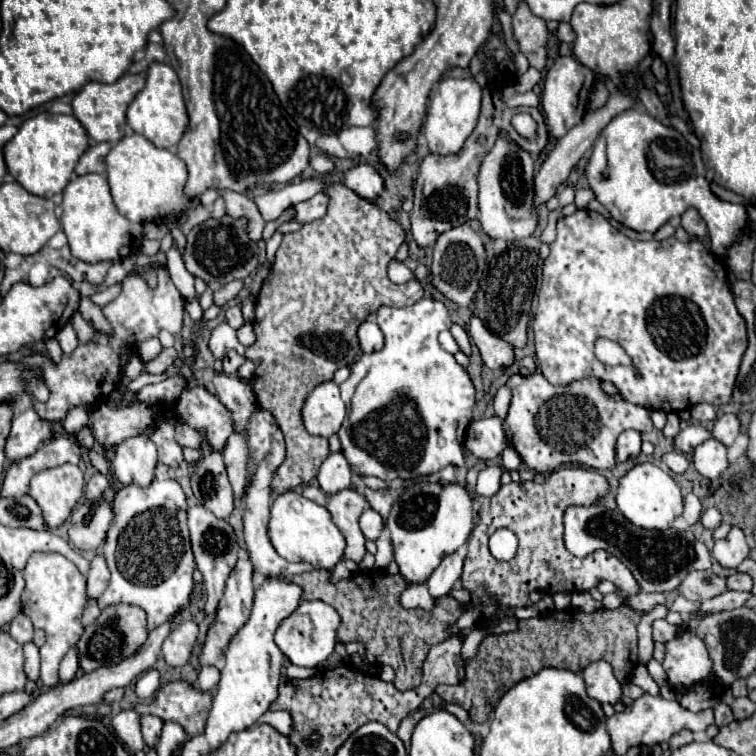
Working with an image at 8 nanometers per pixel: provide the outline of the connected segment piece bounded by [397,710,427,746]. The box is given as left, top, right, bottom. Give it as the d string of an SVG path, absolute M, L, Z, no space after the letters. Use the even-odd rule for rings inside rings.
M417 710L417 712L409 714L409 716L401 722L401 726L399 726L399 730L397 730L397 736L401 738L405 746L409 746L409 742L411 742L411 734L413 734L413 728L415 728L415 724L417 724L425 714L427 714L425 710Z

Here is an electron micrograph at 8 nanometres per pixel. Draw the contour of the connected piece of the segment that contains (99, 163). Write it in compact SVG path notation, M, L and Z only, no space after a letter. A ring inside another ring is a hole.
M106 142L91 146L91 148L81 156L81 160L79 160L77 168L75 168L75 174L77 174L77 176L91 174L91 172L105 174L105 157L109 153L110 149L110 144Z

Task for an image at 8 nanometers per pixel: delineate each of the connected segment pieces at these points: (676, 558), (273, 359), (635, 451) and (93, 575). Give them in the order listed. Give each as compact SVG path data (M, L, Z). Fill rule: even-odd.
M603 504L569 506L563 514L565 546L571 554L583 558L599 548L617 556L635 576L643 592L671 592L693 570L711 570L711 554L691 530L645 530L635 528L619 510L607 510Z
M331 184L325 192L331 202L329 210L323 218L305 224L303 230L291 232L283 236L283 242L275 254L275 264L271 268L269 278L263 282L263 288L255 300L255 344L245 348L245 358L253 360L259 366L277 366L271 370L263 370L255 376L255 396L257 406L273 414L277 426L285 436L285 460L275 470L271 490L275 494L289 492L291 488L309 484L311 478L317 476L321 462L329 456L327 438L311 436L301 420L303 400L311 394L317 384L333 380L337 368L351 366L357 360L359 344L357 344L357 328L361 322L375 314L379 306L397 306L405 308L423 298L423 288L417 280L409 280L405 284L393 284L387 278L387 264L397 254L397 248L405 240L405 232L397 220L393 220L387 212L377 208L373 202L359 198L355 192L345 188L343 184Z
M625 430L619 434L615 444L615 456L619 462L629 460L631 456L641 454L641 434L635 430Z
M97 554L91 560L91 568L87 574L87 596L97 598L107 588L107 582L109 582L107 562L103 560L103 554Z

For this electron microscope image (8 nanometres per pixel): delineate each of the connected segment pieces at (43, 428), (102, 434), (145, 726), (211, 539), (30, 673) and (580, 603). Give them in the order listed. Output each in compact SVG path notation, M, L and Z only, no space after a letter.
M23 393L14 404L11 432L5 444L7 460L15 462L37 452L37 448L51 438L51 424L41 420L33 409L31 398Z
M101 404L89 416L89 424L93 430L95 440L103 448L115 448L123 440L131 436L145 434L147 428L153 424L155 414L149 404L129 404L129 406L107 406Z
M145 714L141 718L141 730L143 730L143 738L145 738L147 748L153 748L155 750L159 738L161 738L161 728L163 728L163 722L157 716Z
M191 506L187 510L189 514L189 530L191 530L191 544L193 544L193 554L195 554L195 564L203 574L203 586L207 592L207 602L205 602L205 614L213 616L217 610L217 604L225 592L225 580L231 574L235 562L237 562L237 536L233 528L217 518L213 512L209 512L203 506Z
M29 642L23 646L23 650L25 650L25 674L29 680L37 682L39 680L39 648L33 642Z
M575 592L571 606L577 608L577 610L583 610L583 612L595 612L595 610L601 608L601 602L593 600L589 592Z

